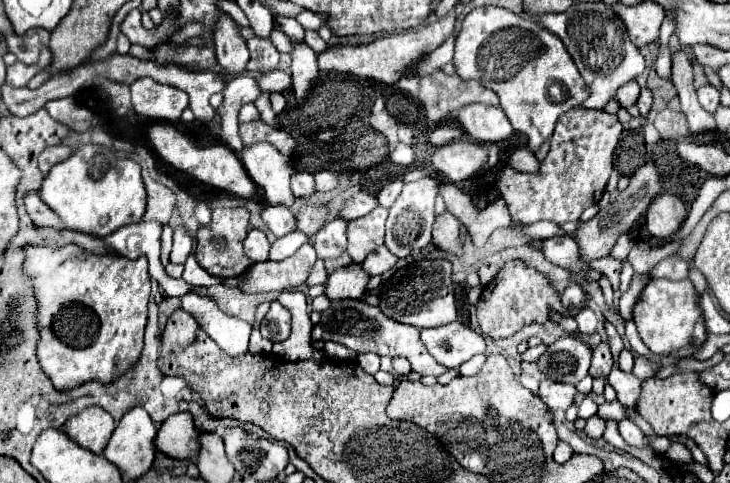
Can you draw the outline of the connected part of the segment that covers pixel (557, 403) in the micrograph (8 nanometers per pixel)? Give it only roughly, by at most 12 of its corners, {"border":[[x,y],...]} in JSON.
{"border":[[540,382],[538,396],[552,412],[566,412],[574,402],[572,384]]}

